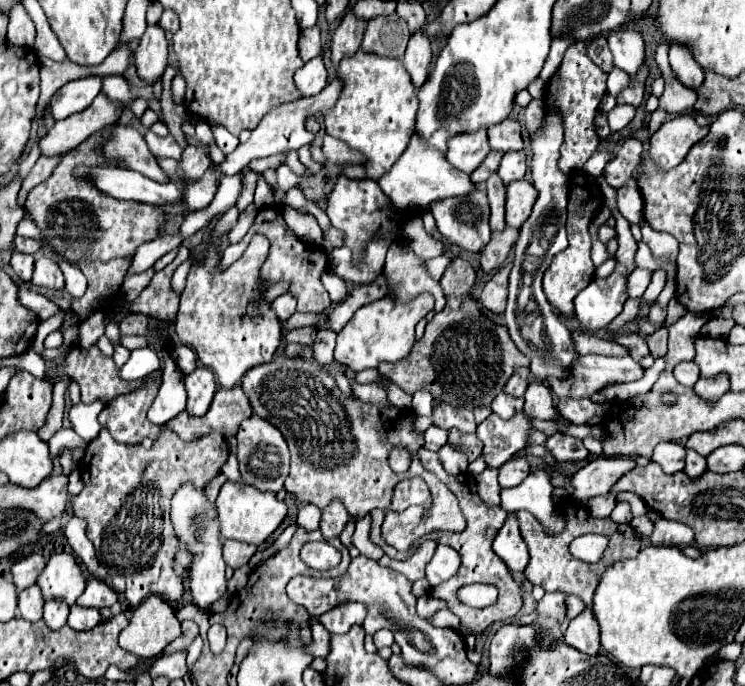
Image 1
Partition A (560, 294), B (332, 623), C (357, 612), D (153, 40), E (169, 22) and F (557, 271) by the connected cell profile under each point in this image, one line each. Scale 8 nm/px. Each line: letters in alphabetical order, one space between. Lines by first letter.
A F
B C
D
E

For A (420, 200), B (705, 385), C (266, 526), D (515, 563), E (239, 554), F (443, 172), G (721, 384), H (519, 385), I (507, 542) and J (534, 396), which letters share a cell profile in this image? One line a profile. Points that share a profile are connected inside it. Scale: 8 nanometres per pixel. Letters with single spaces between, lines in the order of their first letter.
A F
B G
C
D I
E
H
J

